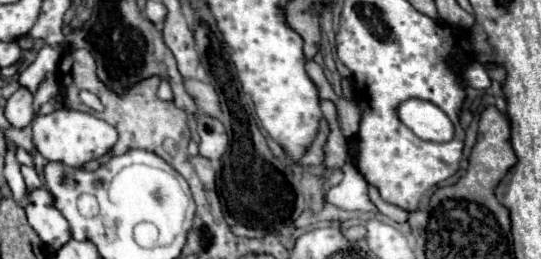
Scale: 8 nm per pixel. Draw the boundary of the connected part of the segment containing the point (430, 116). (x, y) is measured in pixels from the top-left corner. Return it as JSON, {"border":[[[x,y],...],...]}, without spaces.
{"border":[[[408,99],[408,101],[400,103],[398,117],[420,139],[446,143],[454,137],[454,125],[448,119],[448,115],[440,107],[436,107],[428,101]]]}

